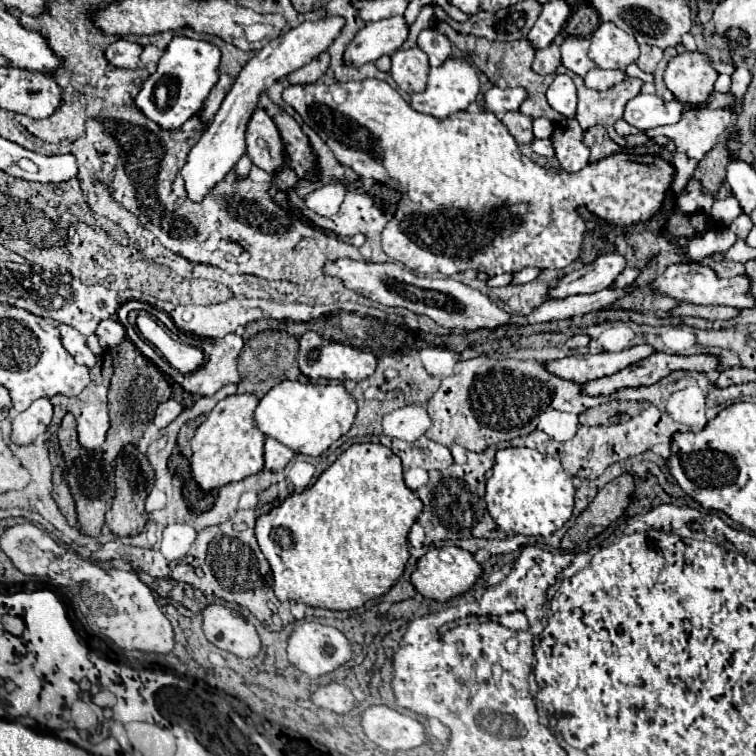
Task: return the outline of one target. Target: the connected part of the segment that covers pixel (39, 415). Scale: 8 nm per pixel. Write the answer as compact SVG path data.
M48 399L34 401L26 411L18 413L12 421L12 443L16 445L30 445L34 443L50 425L52 419L52 405Z

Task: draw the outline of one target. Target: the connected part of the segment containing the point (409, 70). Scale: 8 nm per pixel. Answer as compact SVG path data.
M406 49L406 51L396 51L392 55L392 69L390 75L396 81L396 85L406 91L408 95L412 93L422 93L426 89L428 81L428 57L422 49Z

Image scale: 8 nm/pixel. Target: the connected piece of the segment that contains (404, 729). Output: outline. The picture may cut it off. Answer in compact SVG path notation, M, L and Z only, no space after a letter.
M386 705L368 707L362 717L362 729L370 741L386 751L408 751L422 747L428 737L424 725Z

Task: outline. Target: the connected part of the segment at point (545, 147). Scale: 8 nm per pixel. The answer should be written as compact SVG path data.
M536 139L530 143L532 151L538 153L538 155L544 155L544 157L554 157L554 149L550 149L550 141L548 139Z

